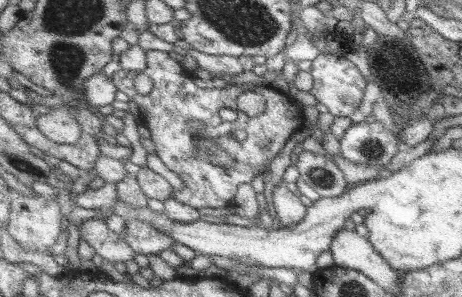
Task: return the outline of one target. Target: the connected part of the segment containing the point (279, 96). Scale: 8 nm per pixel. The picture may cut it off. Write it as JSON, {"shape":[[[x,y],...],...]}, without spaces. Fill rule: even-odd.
{"shape":[[[147,51],[145,57],[147,68],[142,73],[152,81],[149,95],[137,94],[133,87],[133,72],[126,73],[121,69],[113,75],[112,81],[118,91],[125,93],[145,111],[142,123],[151,133],[149,140],[155,145],[154,155],[184,182],[183,190],[174,189],[172,198],[197,209],[233,206],[238,187],[251,183],[257,175],[266,171],[290,137],[304,125],[302,106],[289,95],[272,87],[244,84],[228,86],[226,89],[211,86],[201,89],[193,83],[193,76],[181,63],[169,57],[169,53]],[[247,91],[253,91],[265,98],[265,109],[259,115],[249,117],[237,111],[236,99]],[[221,107],[229,107],[238,112],[238,118],[234,122],[221,120]],[[189,120],[202,121],[204,127],[200,131],[193,131],[189,129]]]}

